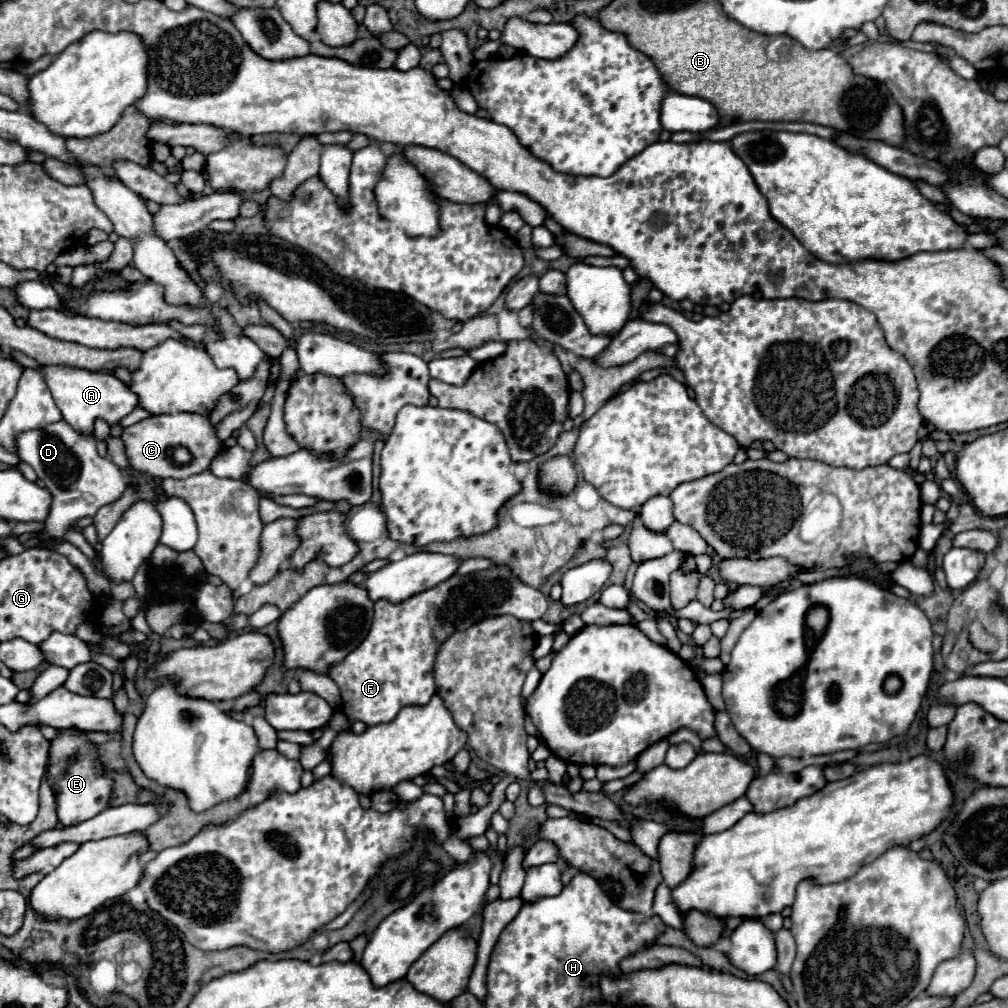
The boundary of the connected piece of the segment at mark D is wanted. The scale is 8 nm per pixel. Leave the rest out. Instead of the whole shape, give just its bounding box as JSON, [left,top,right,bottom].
[16,422,128,538]

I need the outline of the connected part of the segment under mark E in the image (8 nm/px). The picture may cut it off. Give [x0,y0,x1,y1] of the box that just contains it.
[46,728,112,826]

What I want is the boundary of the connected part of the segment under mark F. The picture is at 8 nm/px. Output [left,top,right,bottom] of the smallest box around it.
[326,566,546,726]

